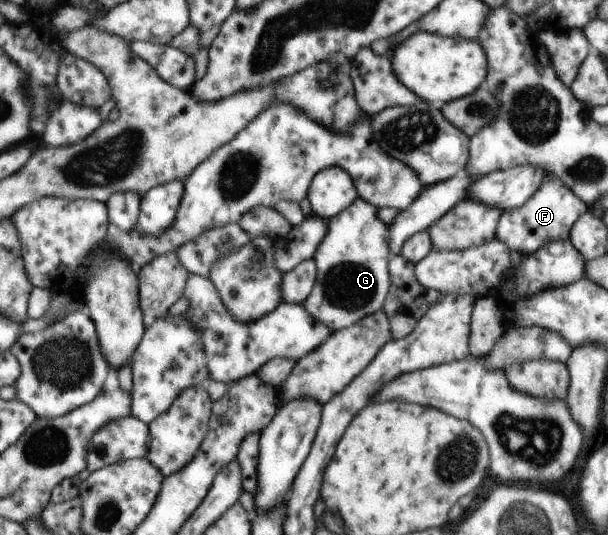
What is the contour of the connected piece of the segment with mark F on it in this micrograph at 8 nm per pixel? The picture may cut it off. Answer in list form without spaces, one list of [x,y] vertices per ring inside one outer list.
[[[546,175],[534,194],[520,207],[502,212],[496,231],[500,239],[514,253],[534,254],[548,241],[568,241],[572,225],[589,208],[558,177]]]

